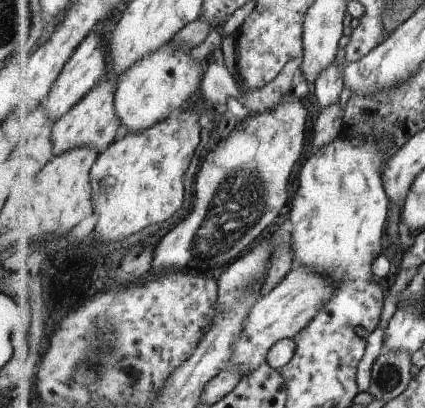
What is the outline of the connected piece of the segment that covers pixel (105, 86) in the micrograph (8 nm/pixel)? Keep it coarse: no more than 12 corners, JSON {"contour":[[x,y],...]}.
{"contour":[[100,82],[53,127],[53,153],[105,153],[121,136],[116,89]]}

